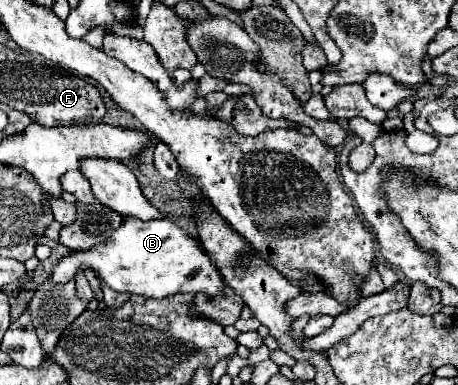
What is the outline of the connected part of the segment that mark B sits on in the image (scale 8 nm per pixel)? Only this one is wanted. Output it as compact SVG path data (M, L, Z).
M126 220L104 244L88 250L88 252L76 252L60 260L60 264L54 268L52 280L54 284L64 284L70 278L74 278L78 266L86 268L90 266L94 272L98 272L106 284L118 292L130 292L130 294L142 294L148 298L164 298L176 292L202 292L208 298L216 298L224 292L226 284L220 276L220 270L212 264L206 250L188 236L178 224L170 220Z

